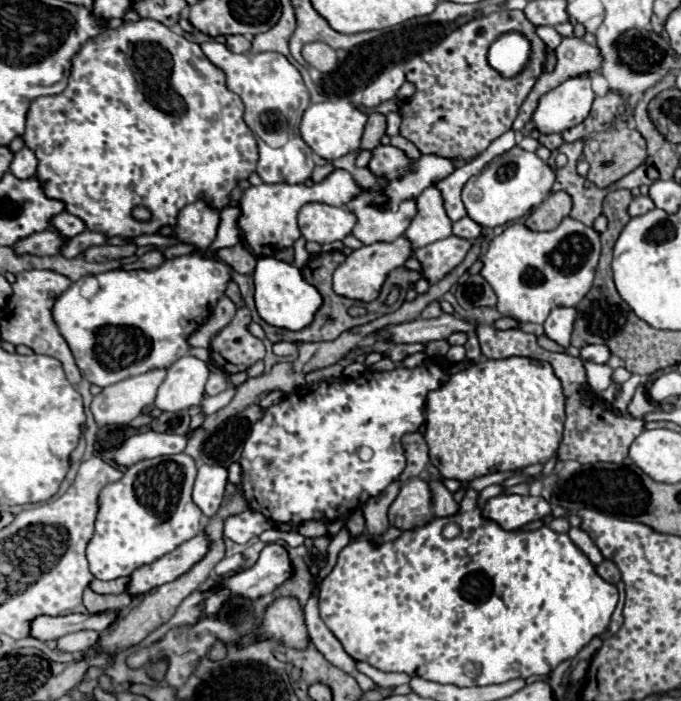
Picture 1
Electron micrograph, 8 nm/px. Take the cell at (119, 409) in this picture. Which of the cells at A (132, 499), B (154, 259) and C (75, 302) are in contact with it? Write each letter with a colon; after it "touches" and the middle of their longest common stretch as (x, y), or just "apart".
A: apart
B: apart
C: touches (133, 376)

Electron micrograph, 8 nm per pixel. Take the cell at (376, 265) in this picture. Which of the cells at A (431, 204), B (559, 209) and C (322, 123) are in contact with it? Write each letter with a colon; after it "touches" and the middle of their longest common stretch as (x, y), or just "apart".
A: touches (408, 242)
B: apart
C: apart

